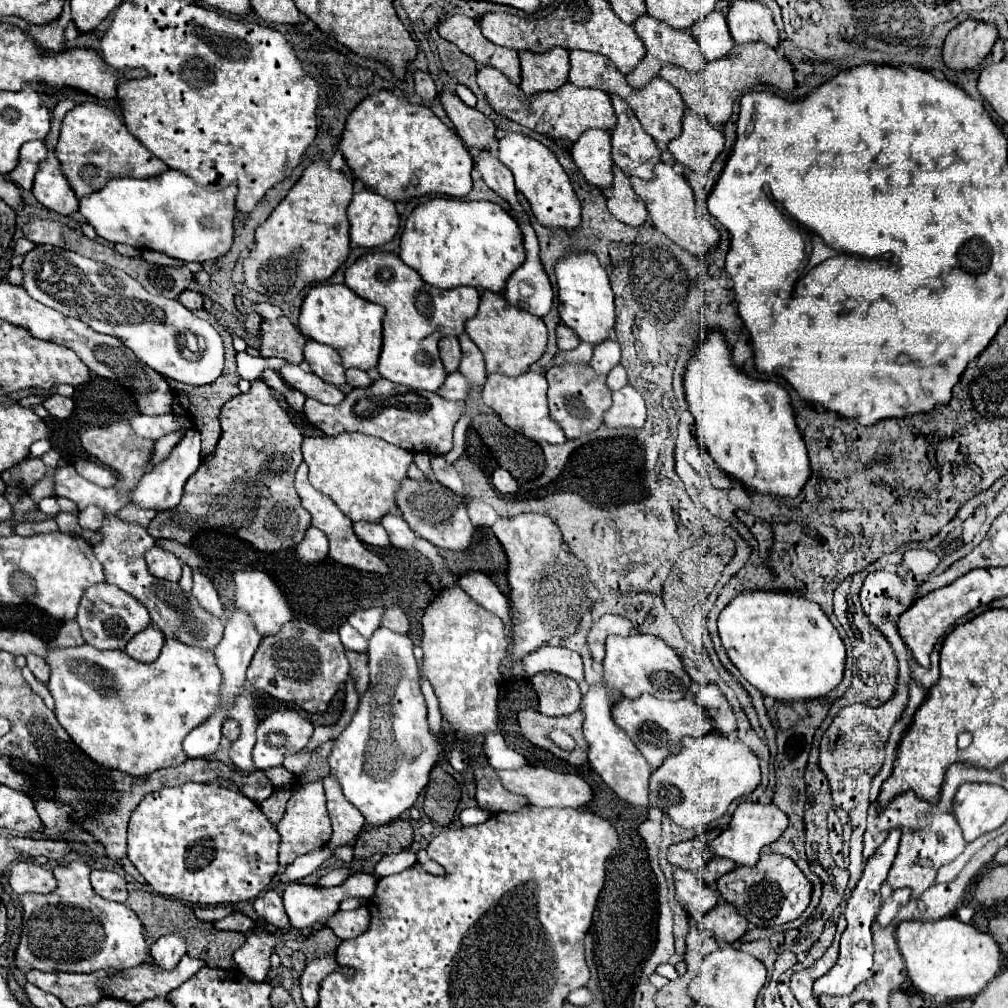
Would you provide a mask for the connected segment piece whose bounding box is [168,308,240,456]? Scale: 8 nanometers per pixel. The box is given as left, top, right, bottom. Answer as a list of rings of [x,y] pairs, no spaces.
[[[204,308],[202,310],[194,310],[194,314],[198,316],[198,318],[204,318],[206,322],[210,322],[216,330],[218,330],[218,334],[222,336],[222,340],[224,340],[224,350],[226,350],[226,366],[224,366],[224,372],[222,372],[222,376],[216,380],[216,382],[212,382],[212,384],[206,384],[206,386],[184,386],[184,384],[180,384],[180,382],[176,382],[176,380],[168,380],[168,384],[170,384],[170,388],[174,390],[174,392],[184,392],[184,394],[188,394],[188,398],[190,398],[190,408],[188,408],[188,416],[192,418],[192,422],[194,422],[194,428],[202,434],[202,456],[208,456],[208,454],[212,454],[214,452],[214,448],[216,448],[216,444],[218,444],[218,438],[220,438],[220,420],[218,420],[218,414],[220,414],[220,408],[224,406],[224,402],[228,402],[230,398],[234,398],[236,394],[240,394],[240,390],[238,390],[238,380],[240,380],[240,376],[236,374],[236,350],[234,350],[234,346],[232,346],[232,336],[230,336],[230,332],[226,330],[226,328],[222,328],[220,324],[218,324],[218,320],[212,316],[212,314],[208,314]]]

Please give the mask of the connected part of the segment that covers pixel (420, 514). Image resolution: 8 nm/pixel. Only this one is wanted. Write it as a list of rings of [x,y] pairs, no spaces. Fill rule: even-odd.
[[[426,478],[402,480],[400,492],[402,494],[396,496],[396,506],[398,506],[398,510],[402,510],[402,518],[410,524],[410,528],[416,532],[416,536],[420,536],[444,550],[464,550],[470,546],[474,526],[468,518],[462,496],[454,494],[450,488],[442,486],[436,480],[426,480]]]

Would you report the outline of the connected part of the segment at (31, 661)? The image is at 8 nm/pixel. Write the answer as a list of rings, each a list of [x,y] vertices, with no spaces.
[[[28,654],[26,660],[28,660],[28,668],[30,668],[32,674],[36,676],[36,680],[42,682],[42,684],[46,684],[46,682],[48,682],[48,676],[50,676],[48,664],[46,664],[40,656],[34,656],[34,654]]]

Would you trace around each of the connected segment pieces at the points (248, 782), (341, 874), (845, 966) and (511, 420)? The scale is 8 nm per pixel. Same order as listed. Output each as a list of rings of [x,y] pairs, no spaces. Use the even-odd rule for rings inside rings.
[[[254,770],[252,774],[246,774],[246,778],[238,772],[238,782],[240,782],[240,788],[246,790],[244,794],[256,804],[264,802],[274,792],[274,786],[270,784],[270,780],[262,770]]]
[[[332,870],[332,872],[328,872],[326,876],[322,876],[322,878],[318,880],[318,886],[338,886],[338,884],[342,884],[348,876],[350,876],[348,870]]]
[[[894,828],[888,838],[884,840],[882,846],[878,846],[874,850],[874,854],[868,858],[866,866],[864,866],[864,872],[862,872],[862,878],[860,882],[856,884],[848,904],[846,904],[846,910],[844,910],[844,916],[848,920],[848,928],[844,930],[842,934],[842,940],[840,940],[840,956],[836,960],[836,964],[832,966],[832,970],[818,978],[814,982],[814,996],[822,996],[822,994],[830,994],[830,996],[844,996],[844,994],[850,994],[860,982],[868,980],[872,976],[872,954],[874,954],[874,946],[872,946],[872,932],[870,932],[870,924],[874,922],[878,910],[880,910],[880,886],[882,882],[886,880],[888,876],[888,870],[898,854],[898,842],[900,842],[900,828]]]
[[[524,372],[516,378],[510,378],[504,374],[490,374],[488,382],[484,384],[484,390],[482,390],[482,400],[486,406],[490,406],[500,416],[500,420],[506,426],[510,426],[518,434],[526,436],[528,440],[564,444],[566,436],[564,436],[562,428],[548,414],[546,390],[548,390],[548,382],[538,372]]]

